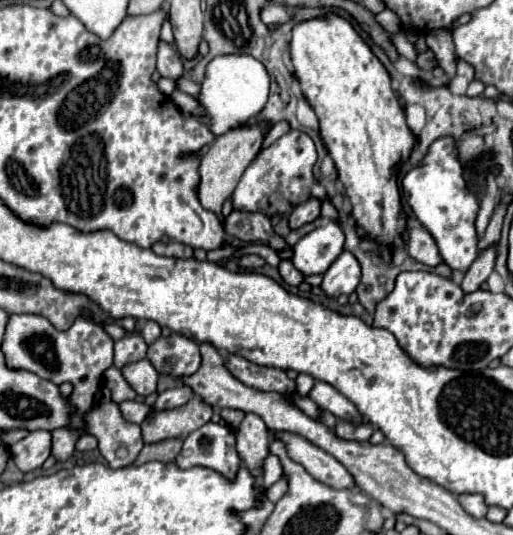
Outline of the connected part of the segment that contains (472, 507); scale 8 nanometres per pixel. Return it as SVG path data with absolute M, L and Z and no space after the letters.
M457 495L457 501L459 505L475 519L481 519L485 517L485 511L487 511L487 505L483 501L481 495Z

